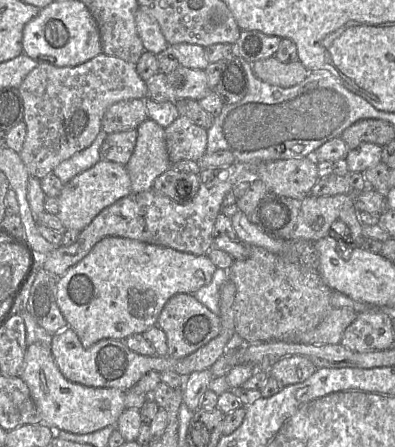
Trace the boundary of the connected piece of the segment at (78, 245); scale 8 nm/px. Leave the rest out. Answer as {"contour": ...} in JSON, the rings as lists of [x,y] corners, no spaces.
{"contour":[[[235,162],[225,167],[202,168],[199,173],[200,188],[188,204],[178,204],[152,188],[145,192],[131,193],[104,208],[82,231],[70,246],[55,247],[47,256],[40,256],[39,267],[55,277],[62,276],[82,260],[100,240],[106,237],[123,237],[158,246],[170,247],[180,252],[207,255],[214,247],[215,221],[223,208],[226,194],[238,180],[256,178],[258,163]]]}

